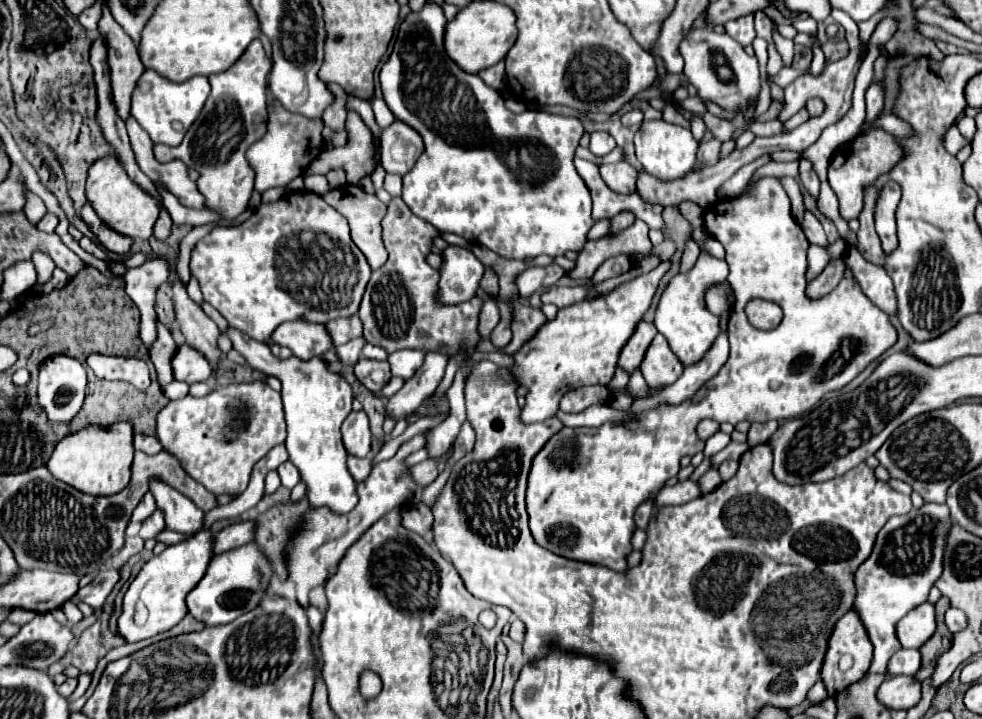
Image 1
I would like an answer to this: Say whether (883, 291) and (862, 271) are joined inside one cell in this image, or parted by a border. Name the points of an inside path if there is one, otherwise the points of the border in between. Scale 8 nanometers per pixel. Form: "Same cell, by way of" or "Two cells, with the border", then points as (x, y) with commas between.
Same cell, by way of (877, 277)

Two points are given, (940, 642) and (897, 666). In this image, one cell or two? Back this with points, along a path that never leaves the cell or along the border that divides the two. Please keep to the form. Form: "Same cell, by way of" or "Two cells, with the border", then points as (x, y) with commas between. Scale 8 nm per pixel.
Two cells, with the border (914, 676), (916, 675), (916, 672), (920, 669), (921, 664), (921, 654), (919, 649)

